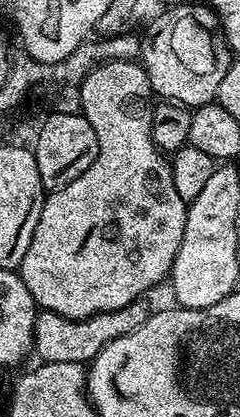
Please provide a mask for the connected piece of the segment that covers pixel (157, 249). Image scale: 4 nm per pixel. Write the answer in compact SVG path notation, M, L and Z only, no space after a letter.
M118 59L115 62L100 63L94 70L88 72L79 87L82 107L80 113L86 117L88 124L96 128L96 160L92 160L92 168L83 172L72 180L72 184L64 184L64 188L49 191L45 195L40 220L36 224L36 232L32 232L32 244L28 244L28 252L24 252L24 260L20 267L20 273L28 292L32 292L34 305L43 309L56 312L65 318L87 318L104 312L112 312L124 308L128 304L139 301L145 290L153 288L157 282L167 281L172 264L176 260L176 252L180 248L180 240L184 240L184 224L186 223L186 207L188 203L182 199L180 192L176 192L176 184L172 184L172 172L167 155L158 149L152 140L152 112L155 103L150 102L152 91L146 70L137 61Z

